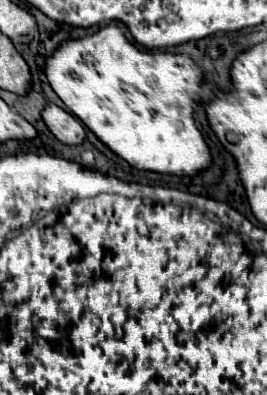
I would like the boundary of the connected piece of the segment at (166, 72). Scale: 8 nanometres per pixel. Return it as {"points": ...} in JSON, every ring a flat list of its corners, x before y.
{"points":[[107,24,93,36,61,44,47,60,45,74,57,96,67,104,67,110,89,126,103,144,107,144,131,166,163,174,197,174,199,168,203,170,209,166,209,148,195,126,189,96,199,88,203,74,187,54,137,50,137,46,129,42,117,26]]}

